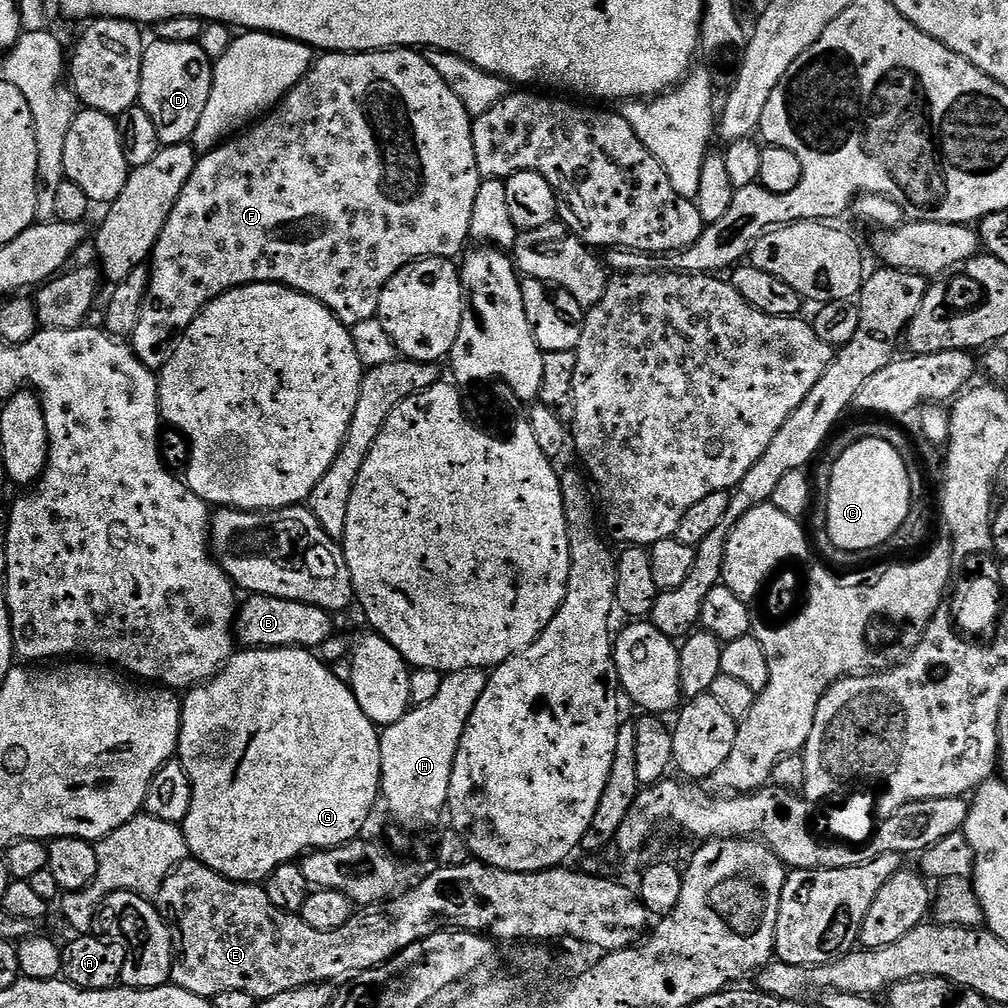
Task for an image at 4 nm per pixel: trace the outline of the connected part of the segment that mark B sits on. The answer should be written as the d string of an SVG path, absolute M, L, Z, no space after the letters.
M273 596L247 597L248 601L239 605L234 625L234 636L245 649L250 648L307 648L320 650L332 636L333 613L327 612L319 604L294 602Z

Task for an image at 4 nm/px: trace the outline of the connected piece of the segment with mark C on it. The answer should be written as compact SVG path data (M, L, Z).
M868 434L865 440L853 439L849 448L843 449L832 465L832 476L826 481L828 488L828 536L836 548L845 554L853 552L871 553L871 548L884 548L891 536L896 535L898 526L906 522L906 514L912 505L910 478L902 454L882 438Z

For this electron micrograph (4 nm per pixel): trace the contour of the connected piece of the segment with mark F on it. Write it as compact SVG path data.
M394 48L383 52L325 52L317 55L308 73L263 119L253 123L243 134L197 159L194 174L190 174L190 182L182 186L182 194L178 202L174 202L174 210L170 210L170 218L166 218L166 226L162 226L162 234L150 257L146 298L142 302L142 314L138 314L138 326L134 326L134 334L130 338L134 354L147 368L164 368L166 362L170 362L176 341L188 329L190 322L194 322L196 315L223 292L240 288L243 284L282 284L293 288L322 302L343 324L349 326L377 319L382 290L386 282L398 274L398 270L428 256L459 257L465 251L464 243L469 243L472 235L470 214L474 214L474 197L478 195L482 179L474 158L472 122L473 117L468 115L466 106L458 102L454 90L442 82L438 70L430 66L427 55L419 51Z

